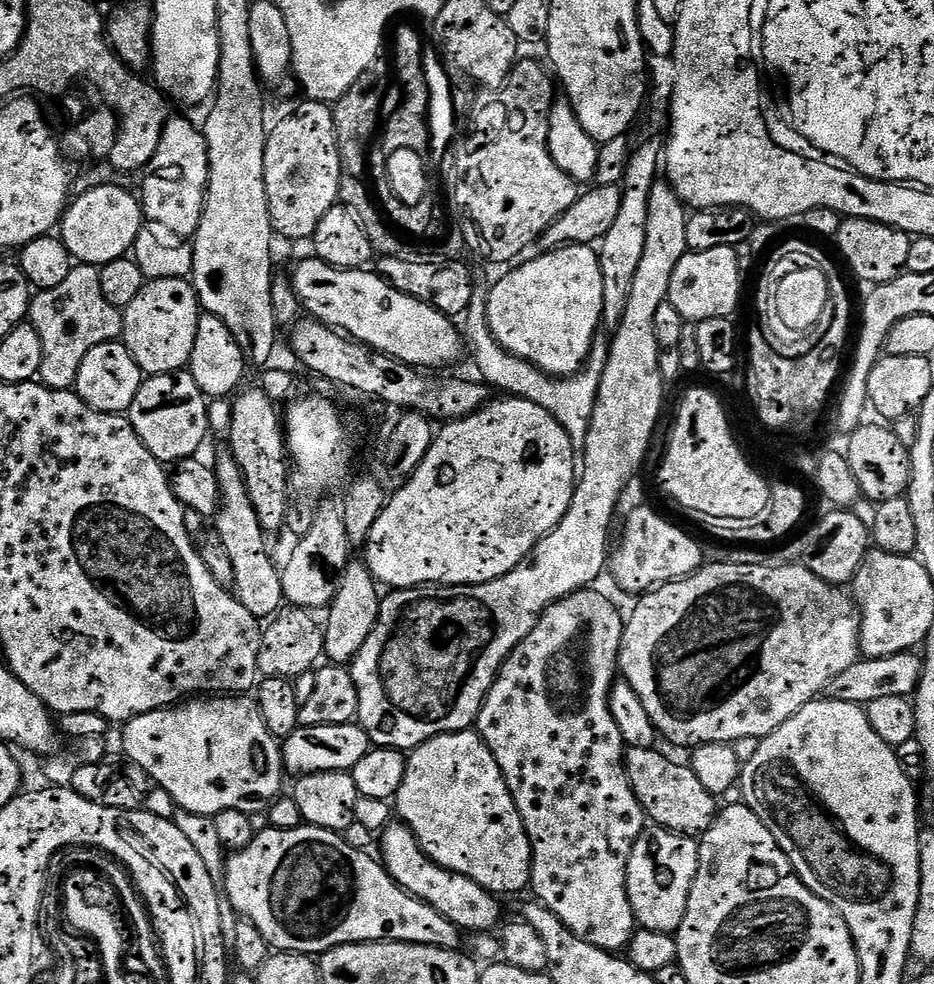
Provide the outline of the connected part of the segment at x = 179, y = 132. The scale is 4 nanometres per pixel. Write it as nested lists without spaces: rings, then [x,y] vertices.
[[[173,115],[162,130],[162,138],[158,142],[158,150],[154,150],[154,158],[150,158],[147,168],[142,173],[144,181],[140,184],[138,199],[144,210],[144,219],[149,225],[168,232],[173,232],[176,238],[195,237],[204,213],[204,196],[208,192],[208,175],[210,174],[210,158],[203,131],[196,128],[188,120]]]

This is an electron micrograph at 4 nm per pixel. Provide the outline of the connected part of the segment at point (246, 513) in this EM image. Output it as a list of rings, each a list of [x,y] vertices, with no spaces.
[[[223,450],[214,459],[218,490],[220,491],[220,507],[216,509],[214,530],[222,538],[222,546],[226,546],[226,554],[230,554],[230,562],[234,565],[234,582],[232,588],[236,601],[250,614],[257,618],[271,618],[280,611],[285,603],[282,590],[281,569],[276,568],[272,556],[268,553],[266,533],[258,522],[258,514],[254,514],[254,506],[250,502],[250,494],[246,490],[246,482],[238,462],[231,451]]]

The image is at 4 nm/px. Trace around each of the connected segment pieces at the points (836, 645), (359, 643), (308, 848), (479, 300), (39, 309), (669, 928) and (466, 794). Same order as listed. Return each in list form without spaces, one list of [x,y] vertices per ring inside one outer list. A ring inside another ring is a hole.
[[[735,562],[705,563],[697,572],[682,580],[672,580],[669,584],[659,585],[641,595],[624,626],[624,637],[620,647],[619,675],[630,686],[634,686],[634,694],[642,698],[642,706],[646,706],[646,714],[650,714],[650,722],[654,722],[657,733],[664,736],[672,744],[691,750],[702,744],[731,744],[738,738],[751,736],[765,737],[770,735],[782,722],[786,722],[802,706],[817,699],[827,689],[828,683],[842,674],[846,666],[850,666],[861,655],[860,651],[860,614],[856,601],[843,587],[818,578],[803,563],[786,566],[754,566]]]
[[[360,558],[349,559],[346,570],[340,576],[339,584],[336,585],[336,596],[326,612],[328,624],[326,620],[323,625],[324,656],[331,663],[351,665],[358,650],[366,646],[366,638],[370,638],[370,630],[374,630],[378,622],[382,599],[382,592],[379,590],[381,591],[378,582],[369,572],[367,563]]]
[[[268,826],[265,829],[265,832],[264,829],[257,831],[250,846],[229,855],[222,888],[227,903],[229,900],[241,912],[239,915],[243,919],[258,926],[268,945],[275,951],[323,954],[343,944],[375,944],[385,940],[392,940],[395,944],[434,946],[451,952],[461,947],[462,929],[438,914],[434,906],[398,886],[377,857],[375,860],[370,853],[347,844],[341,833],[311,826],[294,829]]]
[[[473,287],[472,297],[468,303],[468,311],[462,317],[462,336],[467,347],[472,348],[472,356],[476,359],[479,379],[487,384],[489,389],[507,394],[512,398],[529,400],[542,410],[546,410],[570,434],[573,444],[582,446],[586,442],[586,434],[590,430],[590,418],[596,405],[598,386],[602,382],[602,370],[606,370],[606,358],[610,343],[609,333],[601,330],[592,339],[592,349],[583,368],[572,376],[551,376],[541,368],[535,368],[530,362],[510,354],[494,338],[488,321],[488,288]],[[464,323],[464,324],[463,324]]]
[[[77,263],[60,285],[37,291],[28,305],[27,319],[34,326],[34,330],[38,330],[38,338],[42,338],[42,366],[38,377],[39,383],[63,392],[75,389],[78,369],[82,367],[82,358],[86,358],[86,354],[90,354],[94,346],[102,346],[111,340],[119,341],[124,335],[123,311],[112,306],[102,294],[100,268],[94,264]]]
[[[645,827],[638,838],[628,863],[628,901],[636,915],[637,925],[655,932],[675,932],[682,926],[682,918],[686,918],[686,902],[690,898],[690,890],[694,886],[694,878],[698,874],[698,858],[700,845],[691,836],[679,836],[665,828]]]
[[[447,732],[412,749],[394,812],[416,835],[420,848],[438,866],[462,874],[493,894],[520,892],[532,883],[532,847],[514,806],[506,778],[479,732]]]

